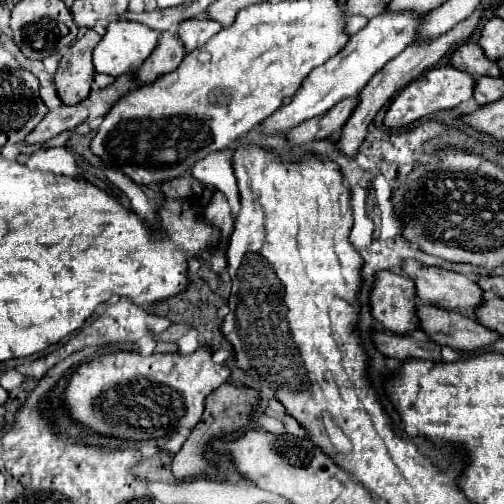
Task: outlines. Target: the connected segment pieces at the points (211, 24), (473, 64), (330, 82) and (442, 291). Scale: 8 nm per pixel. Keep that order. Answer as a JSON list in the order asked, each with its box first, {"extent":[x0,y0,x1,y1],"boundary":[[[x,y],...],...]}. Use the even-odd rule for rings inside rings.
[{"extent":[178,17,222,51],"boundary":[[[194,17],[188,21],[182,21],[178,27],[178,35],[186,47],[186,51],[194,51],[202,47],[212,35],[216,35],[222,29],[222,25],[210,17]]]},{"extent":[450,43,500,77],"boundary":[[[464,43],[464,45],[456,47],[450,57],[450,63],[452,63],[452,67],[456,67],[464,73],[472,73],[474,77],[480,77],[480,75],[500,77],[500,69],[498,69],[496,61],[488,61],[488,57],[484,57],[482,49],[474,43]]]},{"extent":[260,13,420,135],"boundary":[[[384,13],[384,15],[370,19],[362,31],[358,31],[356,35],[350,37],[346,47],[338,55],[328,59],[324,65],[316,67],[304,79],[302,87],[296,91],[296,95],[292,97],[292,101],[288,105],[282,105],[278,111],[274,111],[270,117],[266,117],[260,123],[260,129],[264,131],[264,135],[288,133],[292,127],[326,113],[338,101],[356,97],[360,93],[360,89],[370,81],[370,77],[382,69],[382,65],[386,65],[402,49],[406,49],[410,41],[414,41],[414,31],[416,31],[418,21],[420,21],[420,17],[410,17],[410,13],[406,13],[406,15],[396,13],[396,17],[388,17],[388,13]]]},{"extent":[402,259,482,311],"boundary":[[[408,259],[402,265],[402,271],[414,281],[416,295],[422,303],[438,305],[442,309],[458,309],[470,311],[482,301],[482,289],[456,271],[448,271],[442,267],[426,267],[414,259]]]}]

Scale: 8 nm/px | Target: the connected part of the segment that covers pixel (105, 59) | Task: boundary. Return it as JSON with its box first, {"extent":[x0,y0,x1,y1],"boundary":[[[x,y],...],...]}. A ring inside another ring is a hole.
{"extent":[94,19,160,77],"boundary":[[[126,19],[112,21],[106,27],[106,33],[104,33],[102,41],[94,49],[94,69],[96,69],[96,73],[106,73],[106,75],[118,77],[118,75],[124,75],[124,73],[138,71],[138,67],[154,51],[158,37],[160,37],[160,31],[154,31],[148,25],[142,25],[142,23],[136,23],[136,21],[126,21]]]}

